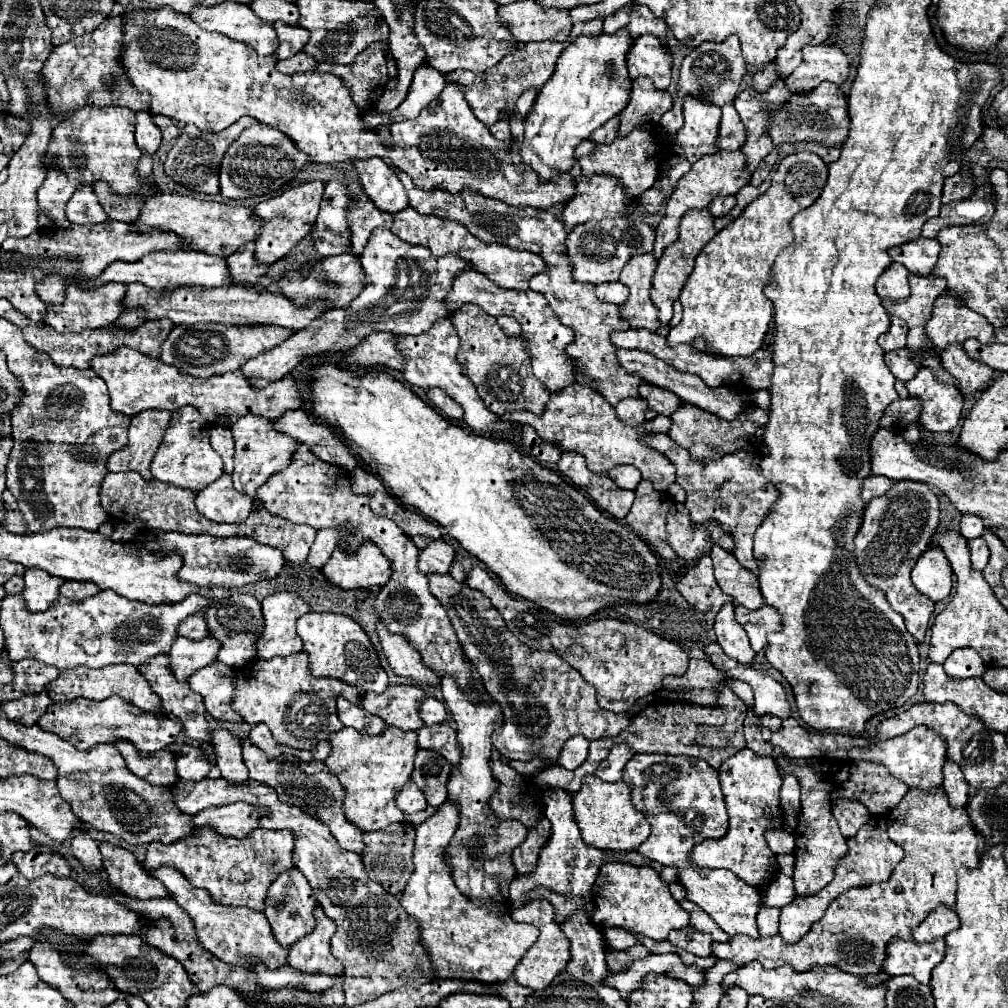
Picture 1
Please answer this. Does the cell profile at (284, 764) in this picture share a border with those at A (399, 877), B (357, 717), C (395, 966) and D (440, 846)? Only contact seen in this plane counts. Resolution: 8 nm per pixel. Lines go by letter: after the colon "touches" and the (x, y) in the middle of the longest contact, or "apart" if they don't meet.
A: touches (363, 842)
B: apart
C: touches (308, 813)
D: apart

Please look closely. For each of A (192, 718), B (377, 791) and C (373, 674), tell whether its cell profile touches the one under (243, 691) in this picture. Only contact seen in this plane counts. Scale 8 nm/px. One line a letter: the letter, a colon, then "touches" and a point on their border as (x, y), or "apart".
A: apart
B: touches (334, 733)
C: touches (329, 678)

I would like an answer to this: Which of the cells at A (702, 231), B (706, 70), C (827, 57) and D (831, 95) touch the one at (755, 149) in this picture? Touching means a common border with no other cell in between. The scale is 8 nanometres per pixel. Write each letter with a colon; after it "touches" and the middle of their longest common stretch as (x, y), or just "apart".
A: apart
B: touches (736, 95)
C: touches (787, 87)
D: touches (770, 120)

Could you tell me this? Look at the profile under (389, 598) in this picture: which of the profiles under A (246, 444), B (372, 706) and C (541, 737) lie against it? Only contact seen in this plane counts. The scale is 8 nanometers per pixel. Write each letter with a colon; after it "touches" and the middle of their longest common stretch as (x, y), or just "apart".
A: touches (276, 473)
B: apart
C: touches (448, 617)

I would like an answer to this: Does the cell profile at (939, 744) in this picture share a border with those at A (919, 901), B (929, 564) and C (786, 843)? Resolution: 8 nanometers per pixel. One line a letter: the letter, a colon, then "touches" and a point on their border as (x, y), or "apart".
A: touches (925, 789)
B: apart
C: apart

